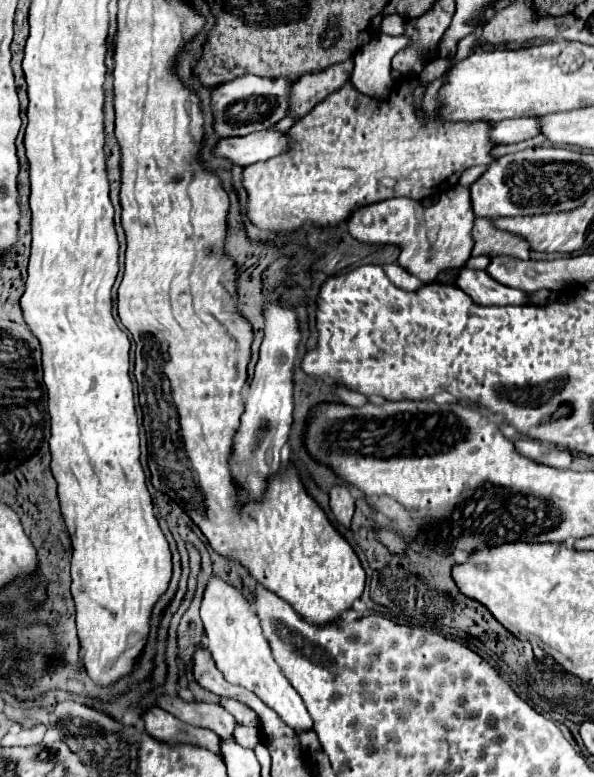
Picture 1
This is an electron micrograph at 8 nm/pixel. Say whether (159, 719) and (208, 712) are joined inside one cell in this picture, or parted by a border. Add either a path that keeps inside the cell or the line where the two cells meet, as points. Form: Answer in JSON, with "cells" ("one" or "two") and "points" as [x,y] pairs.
{"cells":"two","points":[[154,704],[190,725],[211,729],[221,738]]}

